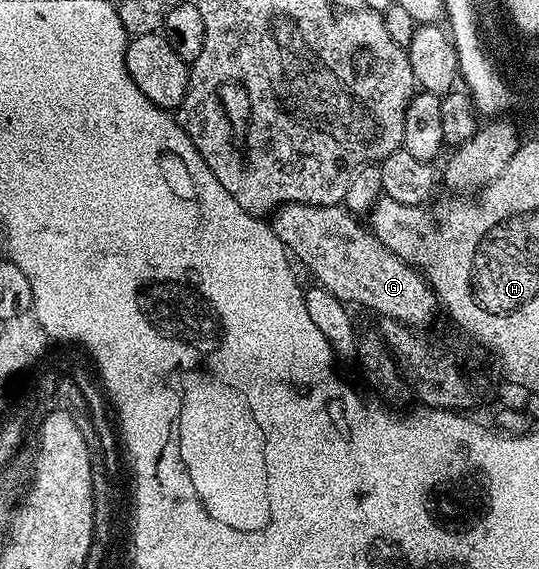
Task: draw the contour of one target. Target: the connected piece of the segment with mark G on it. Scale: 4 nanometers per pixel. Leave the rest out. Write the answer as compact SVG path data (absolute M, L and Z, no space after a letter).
M281 204L279 208L276 209L274 215L271 217L270 223L274 234L280 241L284 244L285 249L293 257L296 256L300 259L300 264L313 276L315 283L321 288L330 290L330 294L334 294L340 300L343 300L345 305L353 306L352 304L361 304L364 308L369 308L372 312L377 312L377 317L383 318L385 320L396 320L400 324L405 324L408 328L414 328L417 330L427 329L427 324L431 322L436 316L436 308L438 312L438 301L436 299L436 293L432 291L431 286L428 285L427 280L420 275L416 269L411 268L406 262L402 262L402 258L398 258L398 254L394 254L386 246L382 246L382 242L378 242L378 238L372 232L371 227L359 224L357 217L353 213L349 212L347 208L341 206L340 204L335 204L334 206L310 206L309 204Z

